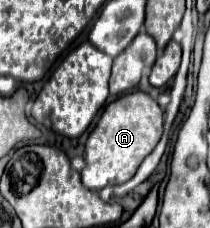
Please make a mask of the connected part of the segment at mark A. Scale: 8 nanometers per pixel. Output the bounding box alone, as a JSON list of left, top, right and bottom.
[80,91,162,191]

